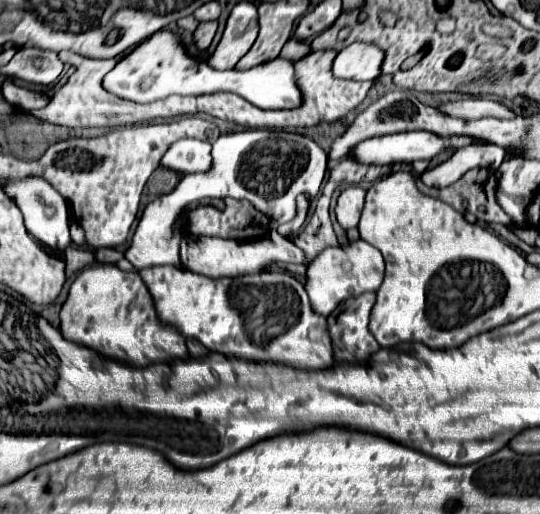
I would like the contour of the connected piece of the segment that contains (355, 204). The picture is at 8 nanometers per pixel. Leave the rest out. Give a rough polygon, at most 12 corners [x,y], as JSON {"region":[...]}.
{"region":[[350,186],[339,196],[337,220],[359,224],[365,190]]}

